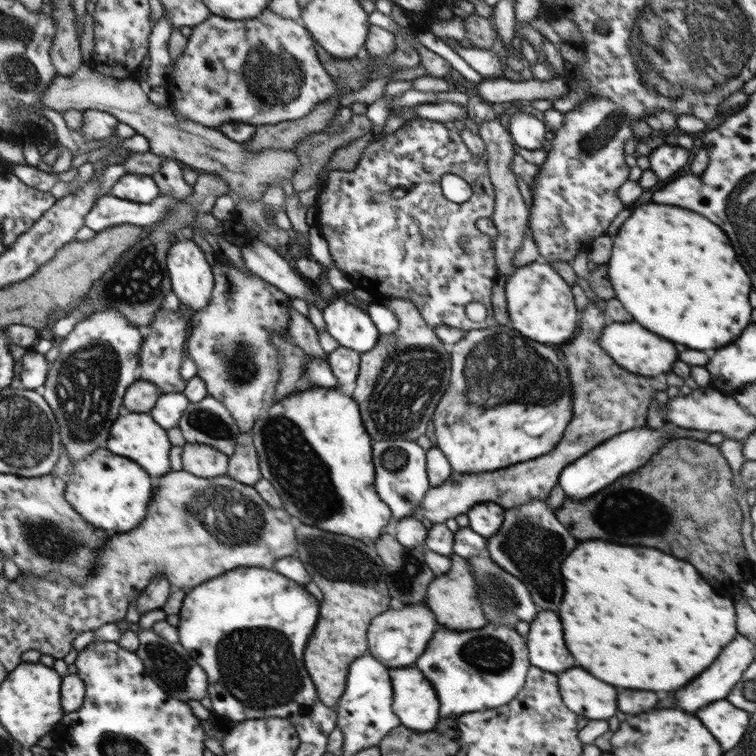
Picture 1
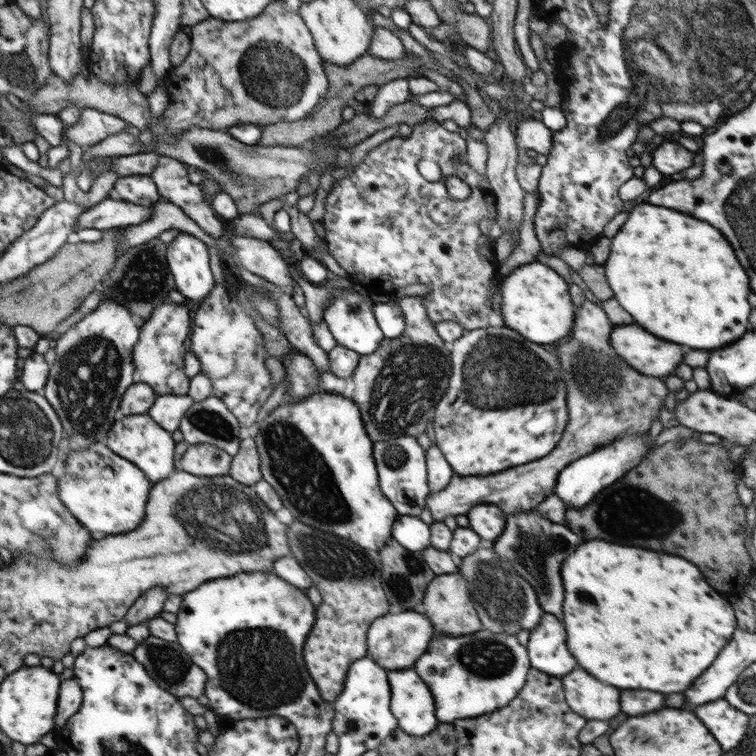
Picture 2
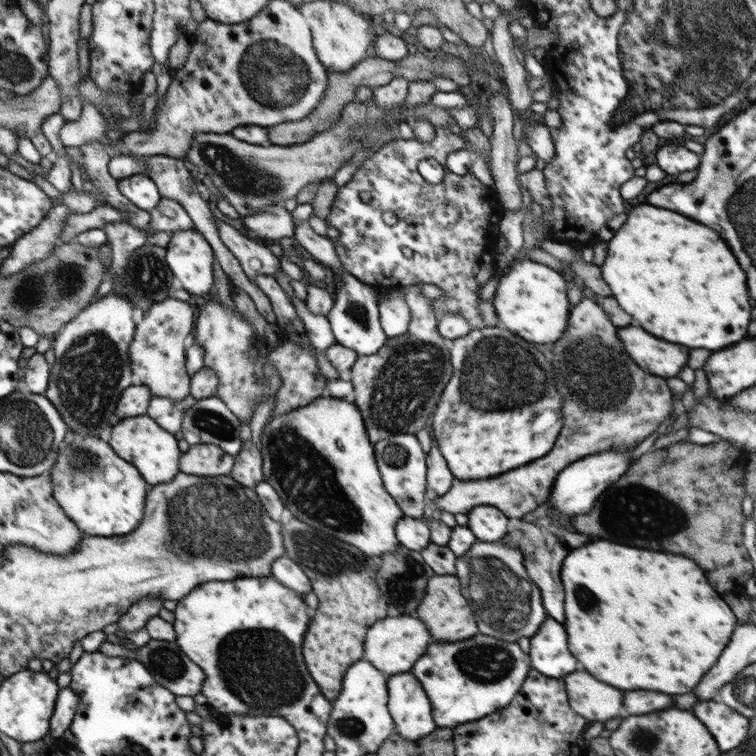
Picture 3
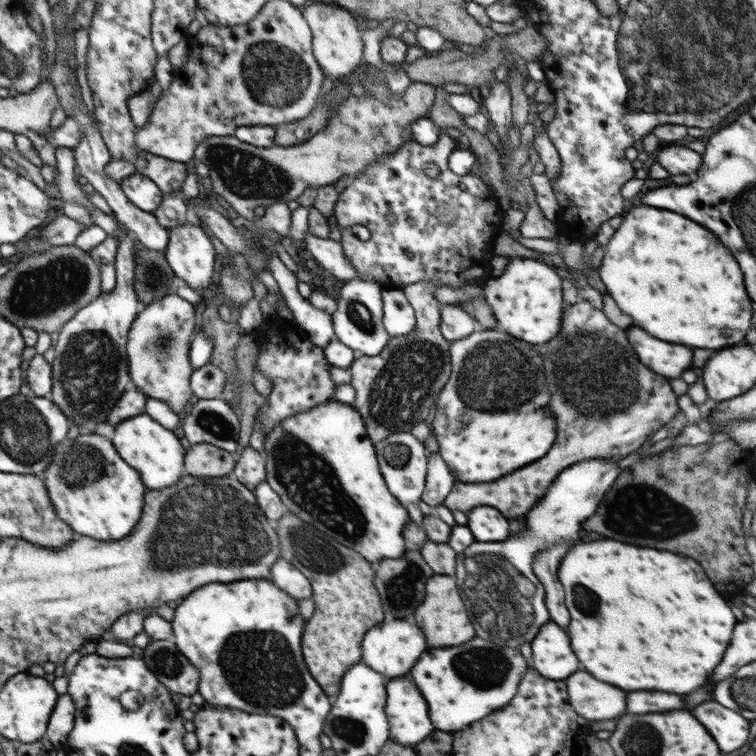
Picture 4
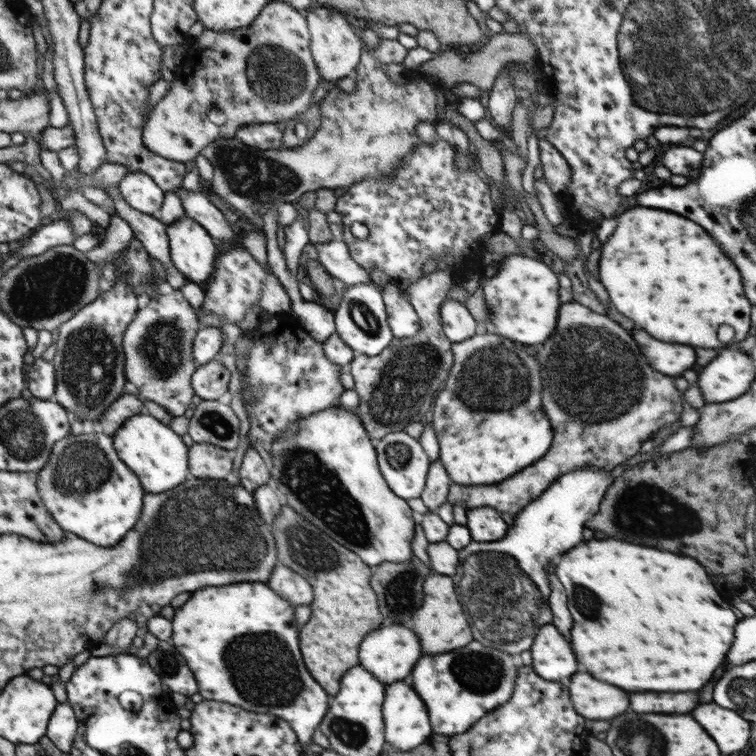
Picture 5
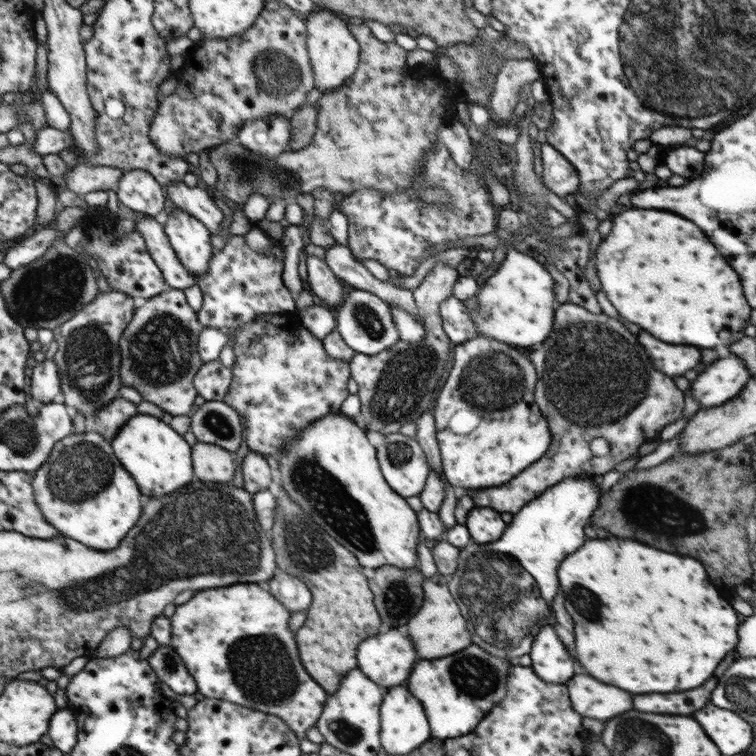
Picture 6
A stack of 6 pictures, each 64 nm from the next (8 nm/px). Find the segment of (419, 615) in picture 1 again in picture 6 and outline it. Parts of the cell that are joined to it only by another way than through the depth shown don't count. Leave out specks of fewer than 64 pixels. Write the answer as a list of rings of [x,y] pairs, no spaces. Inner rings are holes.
[[[405,629],[388,630],[384,634],[376,634],[368,640],[364,640],[358,648],[358,668],[364,672],[370,680],[379,684],[383,690],[407,682],[408,676],[412,672],[413,666],[418,661],[416,648]],[[404,632],[404,634],[402,634]],[[376,650],[376,652],[374,652]]]

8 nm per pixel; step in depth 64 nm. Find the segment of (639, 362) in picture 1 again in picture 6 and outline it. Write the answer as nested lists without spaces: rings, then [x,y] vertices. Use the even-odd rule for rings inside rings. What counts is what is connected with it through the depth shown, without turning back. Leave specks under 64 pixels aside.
[[[644,330],[638,332],[638,340],[652,358],[654,368],[664,372],[666,376],[682,376],[684,372],[692,370],[700,360],[698,348],[682,344],[664,344]]]

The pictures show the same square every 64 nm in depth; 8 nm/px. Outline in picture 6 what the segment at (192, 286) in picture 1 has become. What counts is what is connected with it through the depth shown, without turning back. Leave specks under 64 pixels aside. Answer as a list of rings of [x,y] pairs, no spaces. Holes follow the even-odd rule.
[[[182,208],[168,214],[164,226],[168,241],[182,266],[196,279],[204,276],[214,254],[207,226]]]

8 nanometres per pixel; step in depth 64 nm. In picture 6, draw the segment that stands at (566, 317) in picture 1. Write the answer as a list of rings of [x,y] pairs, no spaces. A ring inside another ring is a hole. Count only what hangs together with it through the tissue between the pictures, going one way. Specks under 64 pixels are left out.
[[[509,247],[496,272],[477,292],[477,307],[469,310],[476,332],[519,347],[544,342],[554,326],[554,310],[560,305],[554,295],[554,277],[538,260]]]

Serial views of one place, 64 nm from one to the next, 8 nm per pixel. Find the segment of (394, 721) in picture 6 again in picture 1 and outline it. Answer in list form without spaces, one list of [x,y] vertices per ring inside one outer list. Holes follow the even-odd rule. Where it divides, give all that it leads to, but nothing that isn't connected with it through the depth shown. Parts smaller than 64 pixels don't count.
[[[415,665],[391,668],[388,674],[392,681],[392,689],[394,689],[392,711],[398,716],[400,724],[414,734],[421,736],[429,734],[440,718],[440,701],[438,701],[438,695],[436,695],[436,689],[432,687],[432,683]]]

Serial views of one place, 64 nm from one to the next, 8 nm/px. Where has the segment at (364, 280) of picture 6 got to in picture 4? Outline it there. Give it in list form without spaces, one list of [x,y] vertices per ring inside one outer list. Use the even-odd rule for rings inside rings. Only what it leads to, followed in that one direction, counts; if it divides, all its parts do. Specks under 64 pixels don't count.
[[[309,231],[308,234],[304,234],[303,242],[318,264],[321,264],[333,276],[344,281],[360,278],[356,268],[344,256],[344,248],[342,248],[339,242],[331,239],[317,238],[310,234]]]

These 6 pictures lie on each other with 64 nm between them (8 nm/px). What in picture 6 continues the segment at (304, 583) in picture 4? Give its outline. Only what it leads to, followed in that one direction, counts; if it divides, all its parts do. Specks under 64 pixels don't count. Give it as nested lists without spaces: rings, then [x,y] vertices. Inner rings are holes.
[[[278,569],[276,574],[268,582],[270,587],[270,593],[275,598],[286,604],[291,612],[292,610],[306,610],[312,602],[312,594],[310,590],[306,588],[304,582],[300,582],[296,576],[288,576],[286,572],[282,572]]]

